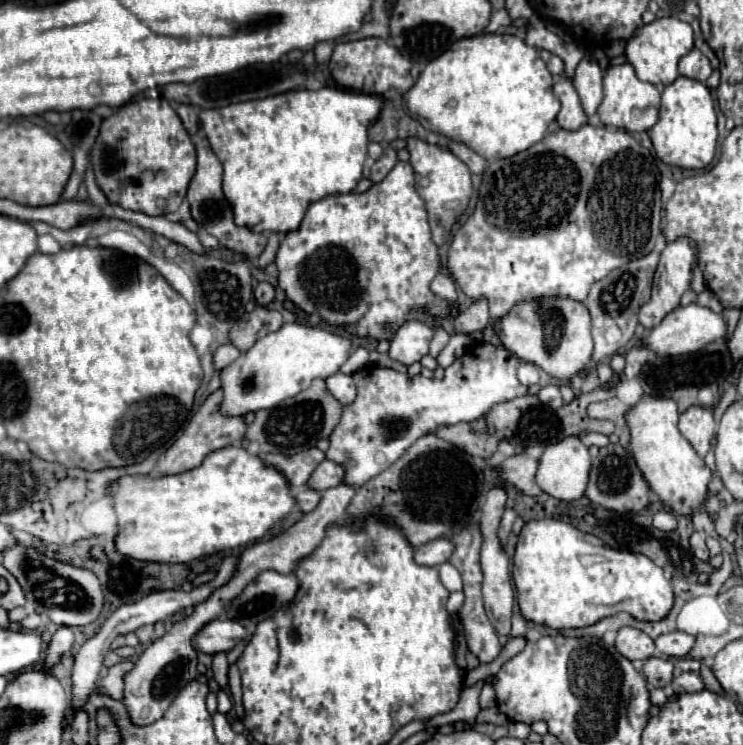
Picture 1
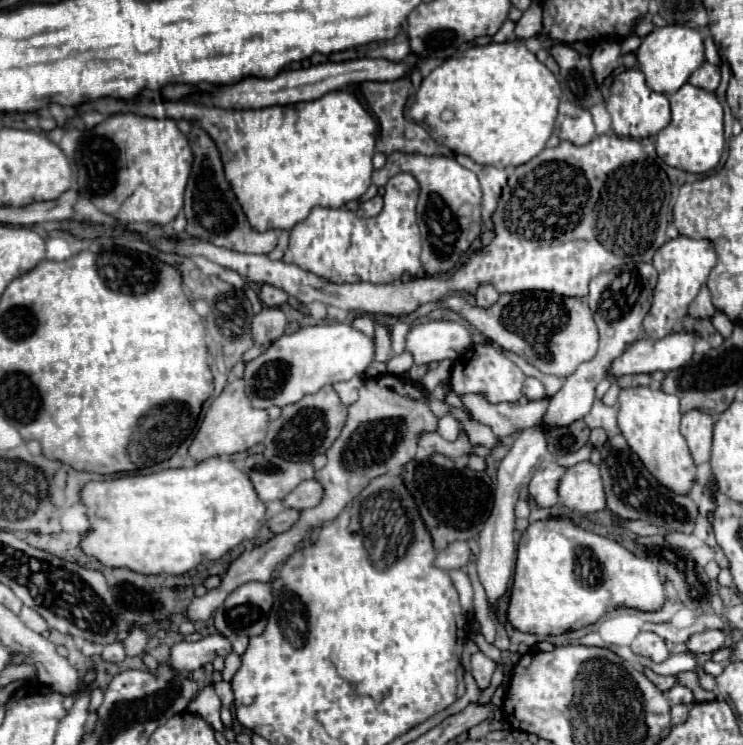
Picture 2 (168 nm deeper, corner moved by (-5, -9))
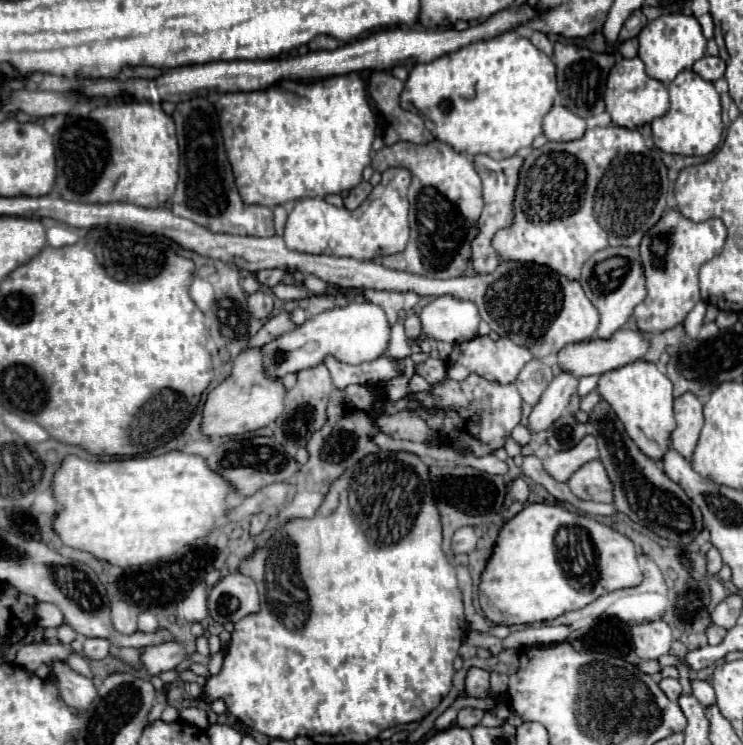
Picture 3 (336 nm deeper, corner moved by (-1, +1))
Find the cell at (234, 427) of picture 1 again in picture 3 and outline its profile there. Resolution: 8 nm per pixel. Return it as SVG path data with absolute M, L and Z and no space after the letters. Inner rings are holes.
M246 348L234 360L232 374L208 394L208 400L204 404L202 434L208 438L220 438L238 436L264 428L284 412L284 396L286 388L282 380L270 378L264 372L262 348Z

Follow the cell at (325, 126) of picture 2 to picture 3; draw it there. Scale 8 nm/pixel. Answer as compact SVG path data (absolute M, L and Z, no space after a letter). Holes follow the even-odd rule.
M356 72L322 78L312 84L280 80L266 90L222 94L216 102L216 110L236 188L246 204L278 206L298 198L322 198L326 194L352 190L362 182L362 170L372 160L370 152L376 136L376 118L368 102L366 84Z

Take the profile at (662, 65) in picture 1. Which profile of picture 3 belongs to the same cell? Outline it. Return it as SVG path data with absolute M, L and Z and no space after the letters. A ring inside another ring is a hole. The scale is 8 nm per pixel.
M668 14L668 16L660 16L660 18L648 22L642 28L642 32L638 34L638 40L640 40L638 56L646 64L646 74L664 84L674 80L674 76L678 72L692 68L692 64L706 54L706 38L702 36L702 28L700 28L698 20L694 16L686 16L686 14ZM666 26L674 30L670 36L664 36L664 32L662 32Z

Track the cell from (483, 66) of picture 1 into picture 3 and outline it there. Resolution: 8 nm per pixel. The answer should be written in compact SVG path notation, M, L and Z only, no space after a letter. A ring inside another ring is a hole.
M514 30L510 32L504 32L492 40L480 40L480 42L474 42L474 44L468 44L466 48L460 48L458 52L452 52L452 54L446 54L446 56L440 56L436 58L434 62L428 62L428 64L414 64L414 68L410 70L408 74L408 80L406 80L406 88L402 92L402 100L408 102L414 110L418 110L418 114L424 118L424 124L430 124L430 132L444 144L450 144L456 152L462 152L462 154L486 154L494 160L504 160L504 158L510 158L514 156L520 148L528 148L536 136L542 134L542 118L550 112L552 104L554 104L554 96L556 96L556 66L554 62L544 54L540 52L528 38L516 34Z

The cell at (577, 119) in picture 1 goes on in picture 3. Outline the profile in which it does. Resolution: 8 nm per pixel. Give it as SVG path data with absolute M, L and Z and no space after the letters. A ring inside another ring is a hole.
M554 106L542 122L544 136L552 142L570 142L578 140L578 136L584 134L586 122L580 116L574 116L568 108L564 106Z

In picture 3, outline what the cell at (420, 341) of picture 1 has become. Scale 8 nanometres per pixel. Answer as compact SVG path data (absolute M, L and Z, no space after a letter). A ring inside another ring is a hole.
M438 296L420 312L422 330L430 340L460 344L478 336L478 306L454 296Z

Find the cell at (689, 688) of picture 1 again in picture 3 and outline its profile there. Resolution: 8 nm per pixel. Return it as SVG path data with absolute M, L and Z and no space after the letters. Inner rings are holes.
M662 678L662 680L660 680L660 688L662 688L662 692L664 692L672 702L676 702L676 700L680 698L682 686L680 686L678 680L674 680L674 678Z

